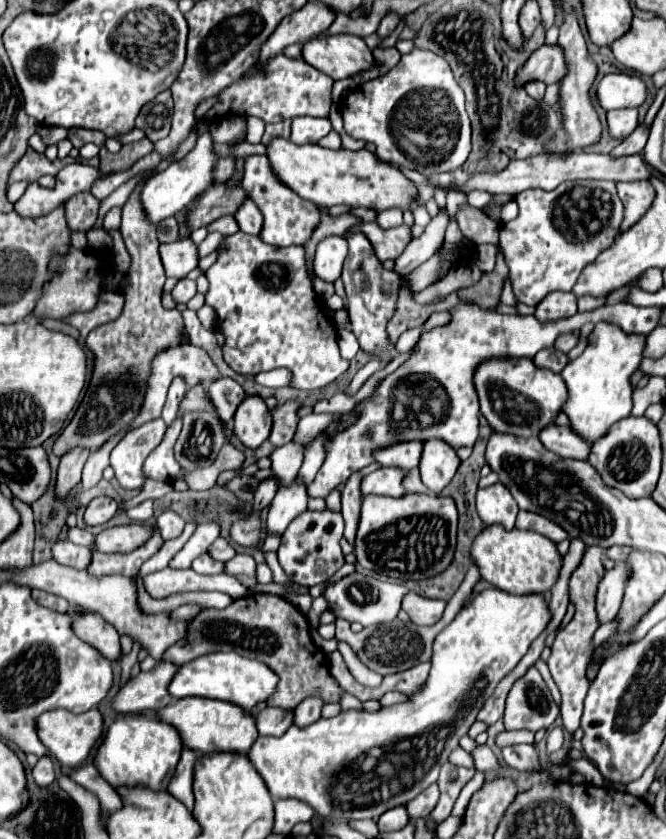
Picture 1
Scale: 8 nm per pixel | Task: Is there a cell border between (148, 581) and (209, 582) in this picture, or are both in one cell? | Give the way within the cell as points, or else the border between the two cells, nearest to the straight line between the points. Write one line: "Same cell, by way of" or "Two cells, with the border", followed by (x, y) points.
Same cell, by way of (192, 575)

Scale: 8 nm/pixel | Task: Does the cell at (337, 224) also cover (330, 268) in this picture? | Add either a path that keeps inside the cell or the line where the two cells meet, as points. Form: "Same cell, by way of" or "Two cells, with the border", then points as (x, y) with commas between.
Two cells, with the border (314, 273), (314, 255), (316, 252), (316, 247), (319, 245), (319, 242), (322, 242), (325, 238), (328, 237), (342, 235), (346, 236)

